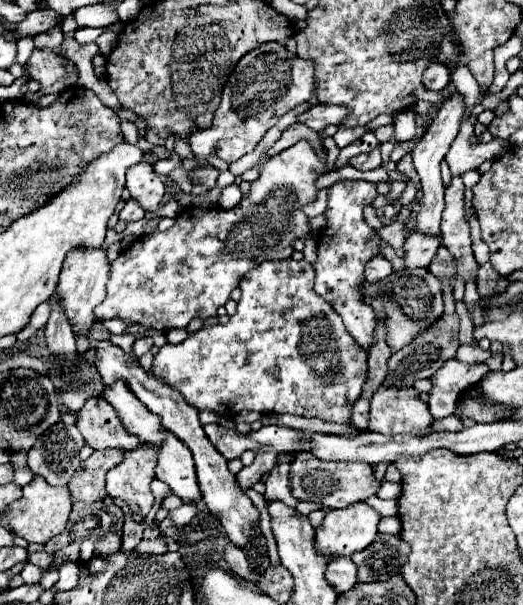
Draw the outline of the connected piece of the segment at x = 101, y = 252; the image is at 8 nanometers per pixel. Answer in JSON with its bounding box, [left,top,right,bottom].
[57,248,111,334]

